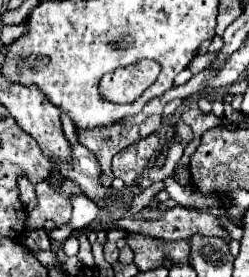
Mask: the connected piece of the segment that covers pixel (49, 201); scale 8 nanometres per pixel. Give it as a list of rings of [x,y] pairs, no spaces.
[[[40,181],[34,185],[34,191],[38,197],[38,205],[28,213],[26,225],[30,229],[42,227],[46,219],[50,219],[58,225],[68,223],[70,213],[72,213],[72,203],[68,201],[69,197],[74,194],[83,194],[81,188],[74,181],[64,181],[64,185],[58,189],[54,189],[46,181]]]

